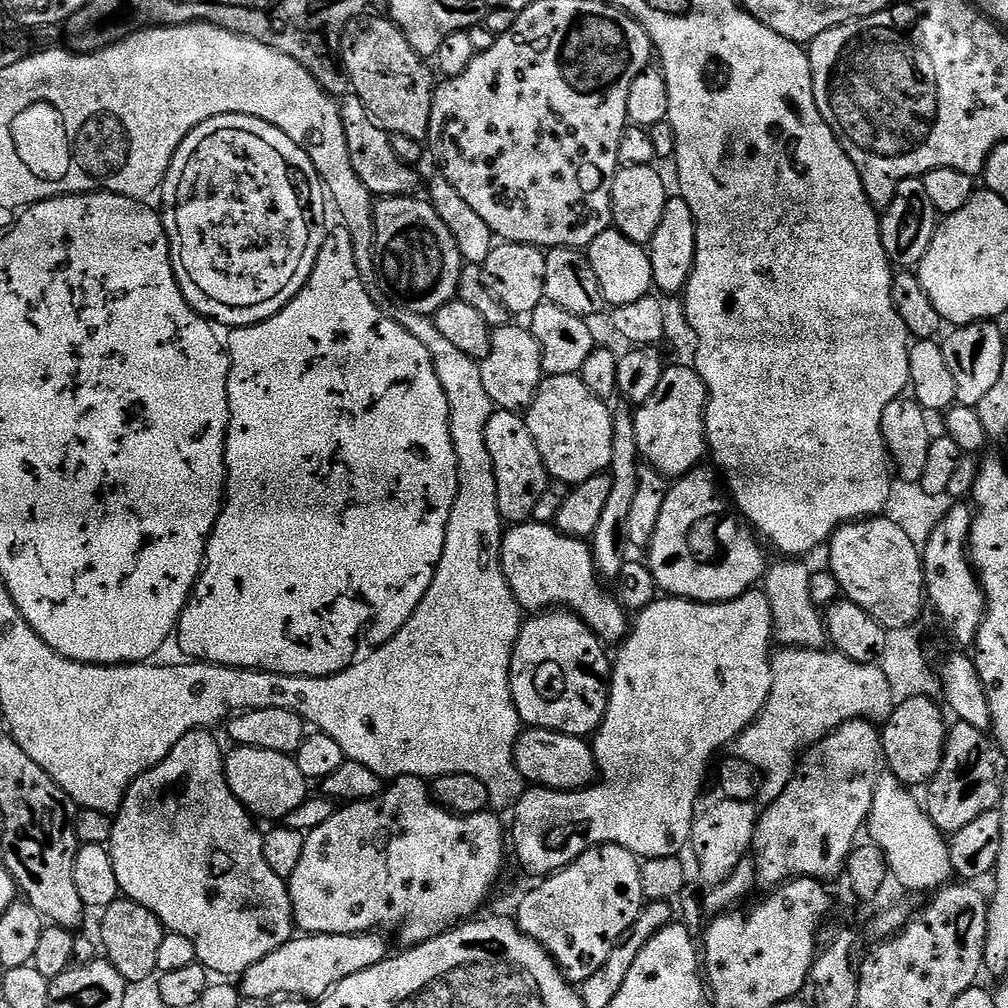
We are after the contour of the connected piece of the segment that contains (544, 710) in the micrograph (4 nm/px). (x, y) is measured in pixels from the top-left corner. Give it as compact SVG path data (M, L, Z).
M545 610L521 623L520 636L512 651L512 697L521 721L529 729L545 728L547 732L581 738L591 737L599 729L608 713L613 666L600 644L603 644L601 637L571 610Z

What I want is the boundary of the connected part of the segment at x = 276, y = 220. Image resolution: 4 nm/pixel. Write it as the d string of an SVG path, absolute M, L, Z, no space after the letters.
M242 114L202 122L178 146L162 192L162 208L174 210L174 240L182 244L182 274L190 274L189 280L180 280L180 289L201 316L240 328L257 324L283 310L310 278L326 235L324 183L306 150L286 138L278 126Z

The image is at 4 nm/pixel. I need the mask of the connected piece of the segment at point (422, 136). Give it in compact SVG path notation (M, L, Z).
M372 15L357 16L348 25L342 37L342 68L346 73L346 80L352 83L351 91L364 103L372 119L385 132L396 138L405 136L421 142L427 141L434 91L433 69L429 65L429 69L424 65L427 64L425 57L419 56L410 46L410 42L406 42L399 26L383 15L382 17Z

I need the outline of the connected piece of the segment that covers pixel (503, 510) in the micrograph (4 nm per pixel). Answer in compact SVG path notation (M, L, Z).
M493 411L486 426L486 450L490 450L494 466L501 520L512 526L529 523L548 492L550 477L528 429L527 419L519 412Z

